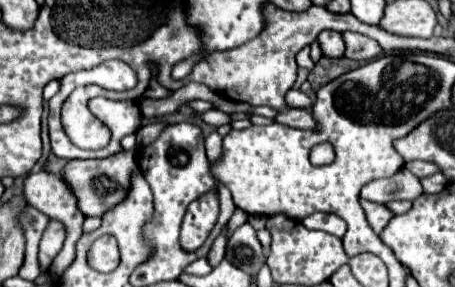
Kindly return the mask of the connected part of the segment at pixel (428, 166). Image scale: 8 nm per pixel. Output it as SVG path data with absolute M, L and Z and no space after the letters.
M410 161L410 163L406 163L406 167L416 175L416 177L428 177L428 175L432 175L432 173L436 173L438 169L436 169L436 165L432 165L432 163L426 163L426 161Z

